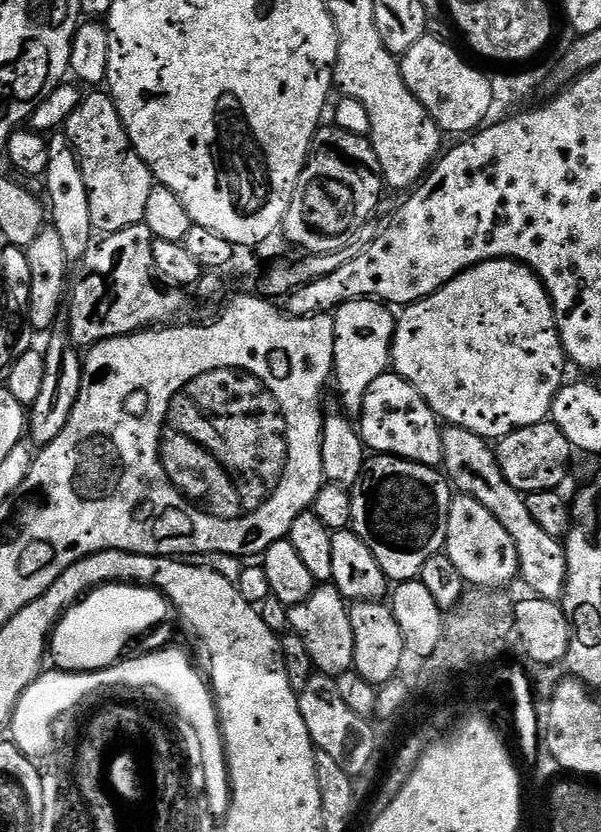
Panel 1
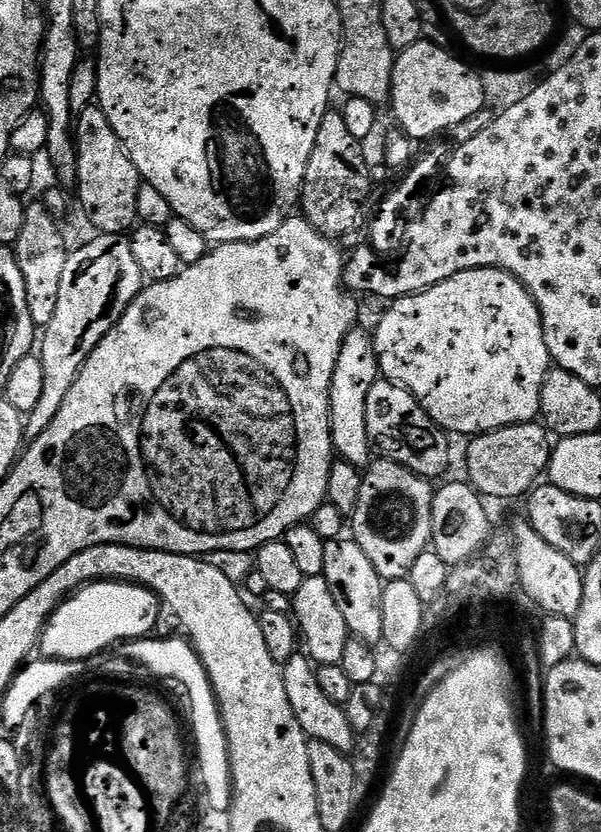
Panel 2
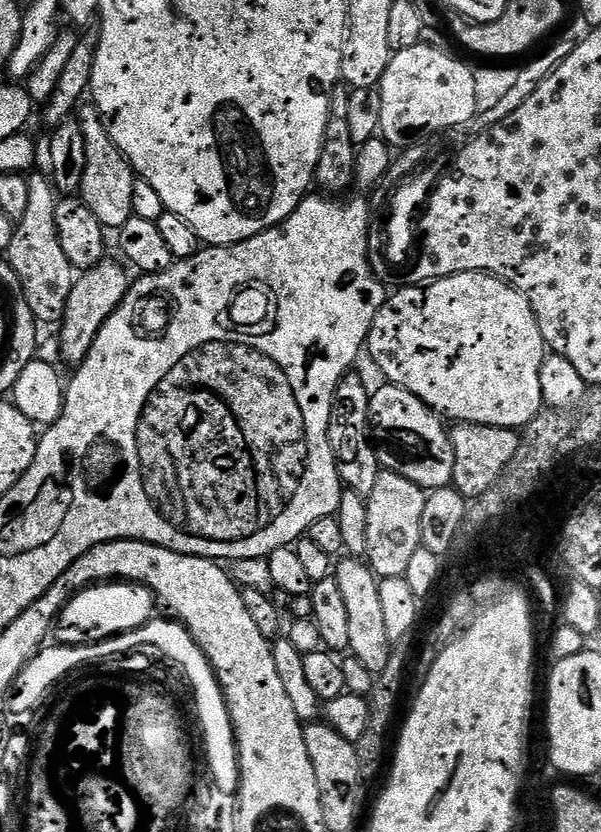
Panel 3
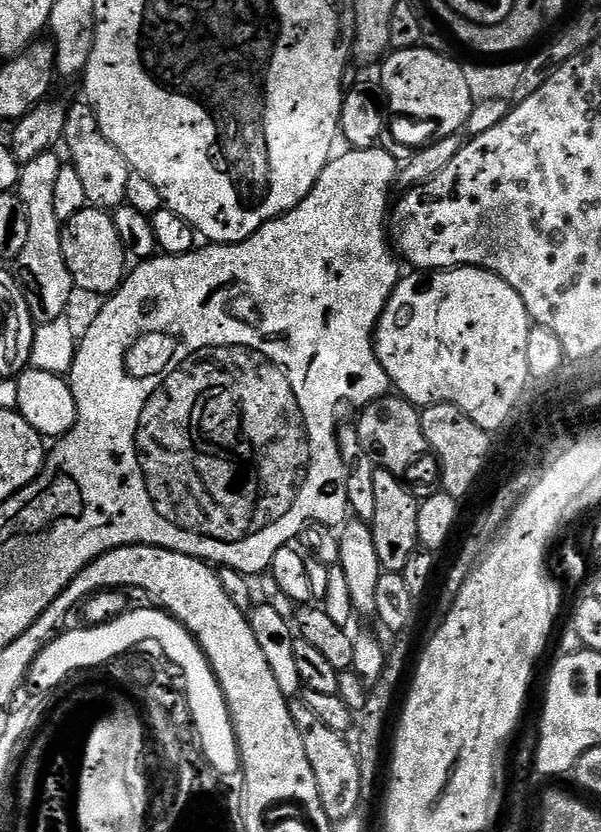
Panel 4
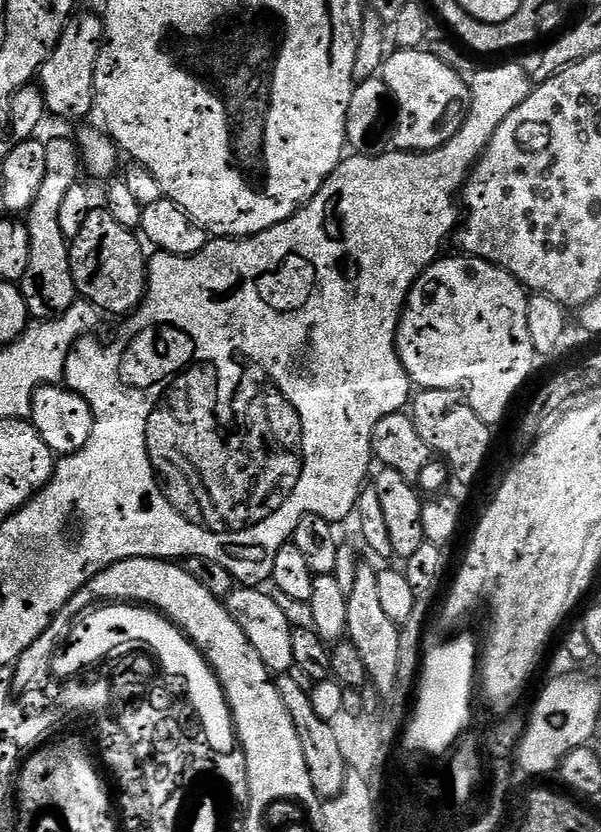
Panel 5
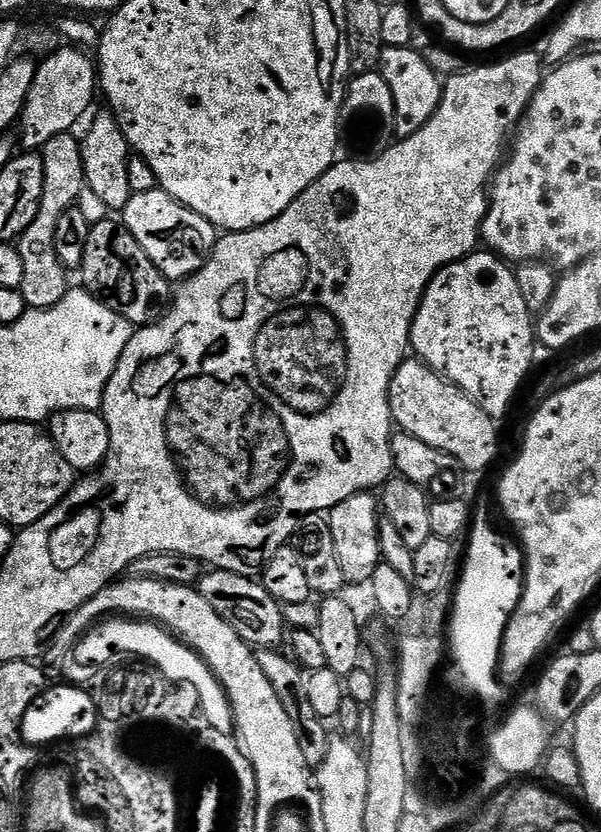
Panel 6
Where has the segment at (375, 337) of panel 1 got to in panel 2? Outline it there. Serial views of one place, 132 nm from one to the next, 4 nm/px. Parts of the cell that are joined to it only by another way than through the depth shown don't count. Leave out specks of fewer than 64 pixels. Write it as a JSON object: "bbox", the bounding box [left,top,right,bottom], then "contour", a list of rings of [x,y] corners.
{"bbox":[330,326,380,469],"contour":[[[357,326],[346,334],[342,342],[342,350],[338,354],[338,362],[334,366],[332,385],[330,386],[330,418],[332,419],[332,450],[339,459],[350,462],[355,468],[365,469],[374,459],[372,439],[366,430],[366,398],[375,386],[380,376],[380,363],[376,357],[376,342],[371,335],[368,336]]]}

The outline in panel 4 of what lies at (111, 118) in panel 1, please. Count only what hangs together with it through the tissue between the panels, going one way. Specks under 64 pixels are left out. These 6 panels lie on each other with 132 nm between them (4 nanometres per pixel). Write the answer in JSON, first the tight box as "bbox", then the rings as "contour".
{"bbox":[63,101,131,210],"contour":[[[85,101],[70,104],[67,109],[66,124],[63,127],[64,147],[70,154],[69,161],[78,170],[88,204],[91,207],[114,210],[125,201],[131,168],[117,148],[100,132],[96,115]]]}

